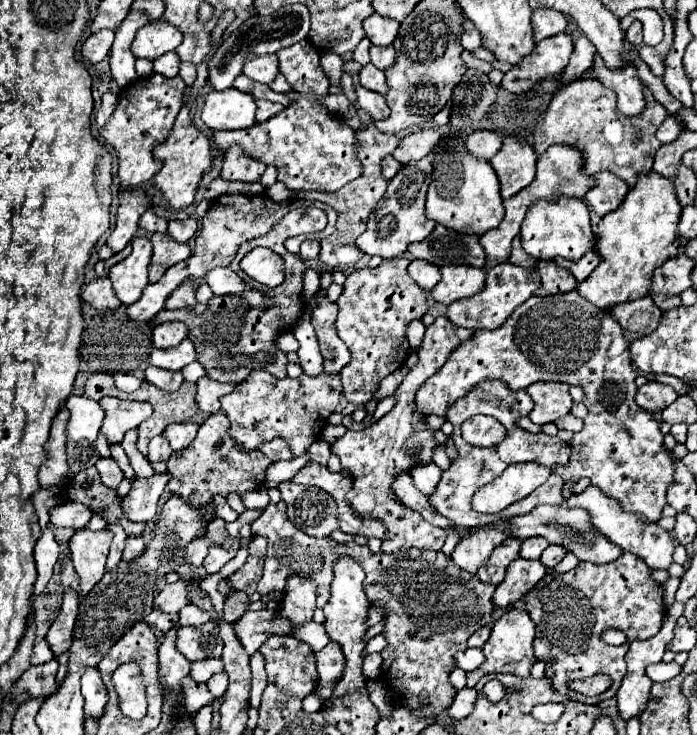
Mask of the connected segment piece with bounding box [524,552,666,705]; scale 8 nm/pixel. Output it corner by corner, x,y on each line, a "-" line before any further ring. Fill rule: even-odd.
624,552
616,562
610,564
592,564
592,562
580,562
574,570
566,574
556,574
548,572
544,580
540,580
530,594
526,594
524,604
526,612
536,624
536,640
534,640
534,654
538,660
546,660
546,676
552,678
552,688
569,699
587,705
597,705
598,702
612,698
616,690
620,688
620,682
624,678
624,656
634,640
640,640
636,636
654,636
662,628
664,616
666,616
666,606
662,600
662,586
650,578
650,568
644,564
642,558
-
614,626
622,630
628,636
628,642
622,646
608,646
600,640
600,634
604,628
-
594,674
608,674
612,676
612,686
606,690
606,694
600,696
587,697
570,690
566,684
568,680
576,678
586,678

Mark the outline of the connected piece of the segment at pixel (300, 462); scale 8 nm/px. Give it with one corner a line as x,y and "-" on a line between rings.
304,454
302,458
292,458
292,460
284,460
284,462
272,462
270,468
266,470
266,482
264,486
266,488
276,488
280,486
284,480
292,480
292,476
310,460
308,454

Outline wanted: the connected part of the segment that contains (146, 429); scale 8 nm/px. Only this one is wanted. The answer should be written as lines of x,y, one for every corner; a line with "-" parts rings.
146,382
144,396
138,400
150,402
154,412
146,422
138,426
138,450
144,456
148,454
148,440
152,440
152,436
162,434
168,424
186,422
198,412
194,394
196,394
196,386
192,382
184,382
176,392
164,392
154,384

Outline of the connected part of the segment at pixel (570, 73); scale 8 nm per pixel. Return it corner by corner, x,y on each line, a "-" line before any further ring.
580,36
576,40
576,46
574,46
574,54
570,58
570,64
566,66
566,70
562,72
562,84
570,84
574,78
582,76
586,70
592,68
594,64
594,56
596,56
596,48
594,44
586,38
586,36

